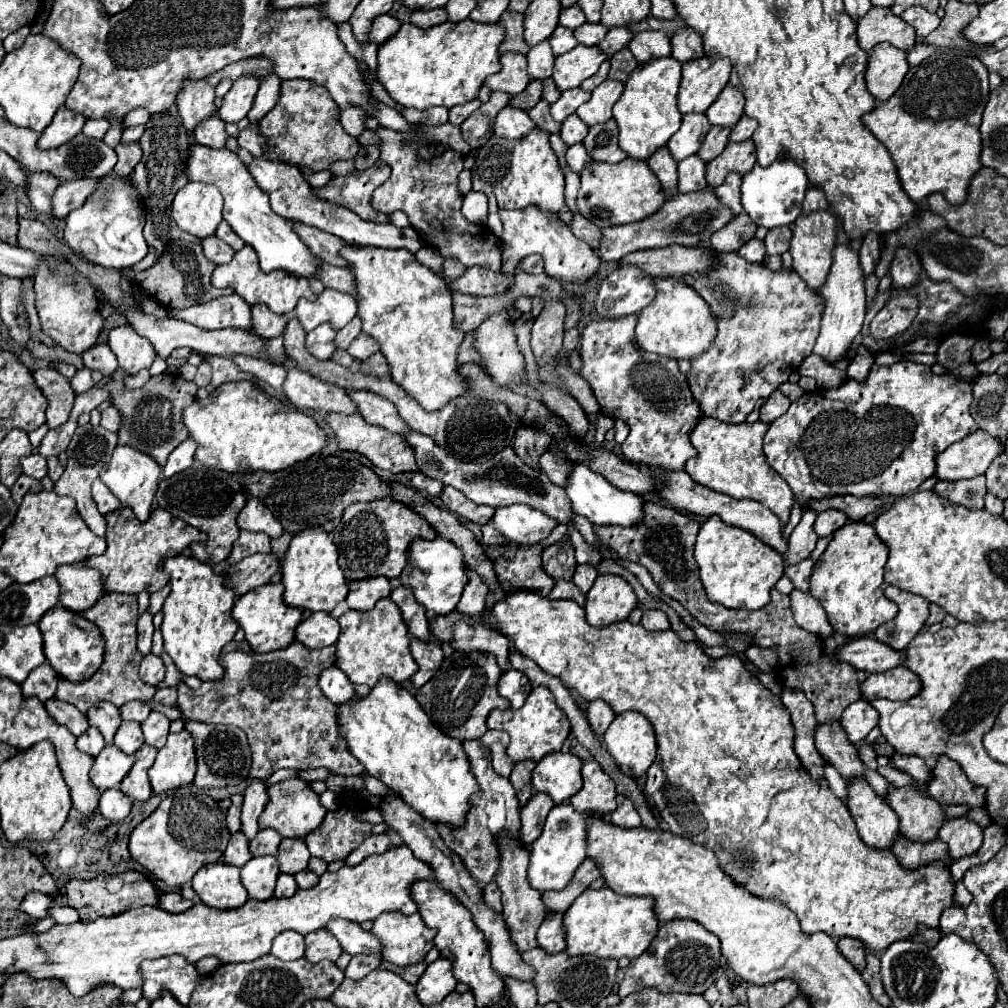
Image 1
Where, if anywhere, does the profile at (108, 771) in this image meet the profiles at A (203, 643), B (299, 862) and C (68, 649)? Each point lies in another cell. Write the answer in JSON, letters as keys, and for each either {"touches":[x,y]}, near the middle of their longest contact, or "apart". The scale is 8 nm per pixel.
{"A":"apart","B":"apart","C":"apart"}

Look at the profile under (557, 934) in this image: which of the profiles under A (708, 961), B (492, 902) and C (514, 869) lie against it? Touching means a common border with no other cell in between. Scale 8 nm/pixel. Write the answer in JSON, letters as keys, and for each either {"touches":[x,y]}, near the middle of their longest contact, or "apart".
{"A":{"touches":[648,945]},"B":"apart","C":{"touches":[536,932]}}

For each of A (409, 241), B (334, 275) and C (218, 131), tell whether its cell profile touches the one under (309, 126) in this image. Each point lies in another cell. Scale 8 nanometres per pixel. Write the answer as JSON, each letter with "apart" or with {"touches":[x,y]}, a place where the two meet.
{"A":{"touches":[283,161]},"B":"apart","C":"apart"}

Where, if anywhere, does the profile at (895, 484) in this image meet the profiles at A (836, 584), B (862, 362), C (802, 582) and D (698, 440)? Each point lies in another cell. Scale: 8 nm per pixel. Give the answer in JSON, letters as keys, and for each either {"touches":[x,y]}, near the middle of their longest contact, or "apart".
{"A":{"touches":[813,528]},"B":{"touches":[862,379]},"C":{"touches":[798,561]},"D":{"touches":[773,466]}}

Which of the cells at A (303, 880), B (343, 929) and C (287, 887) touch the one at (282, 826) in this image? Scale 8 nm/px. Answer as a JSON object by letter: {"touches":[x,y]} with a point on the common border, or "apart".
{"A":"apart","B":"apart","C":"apart"}

